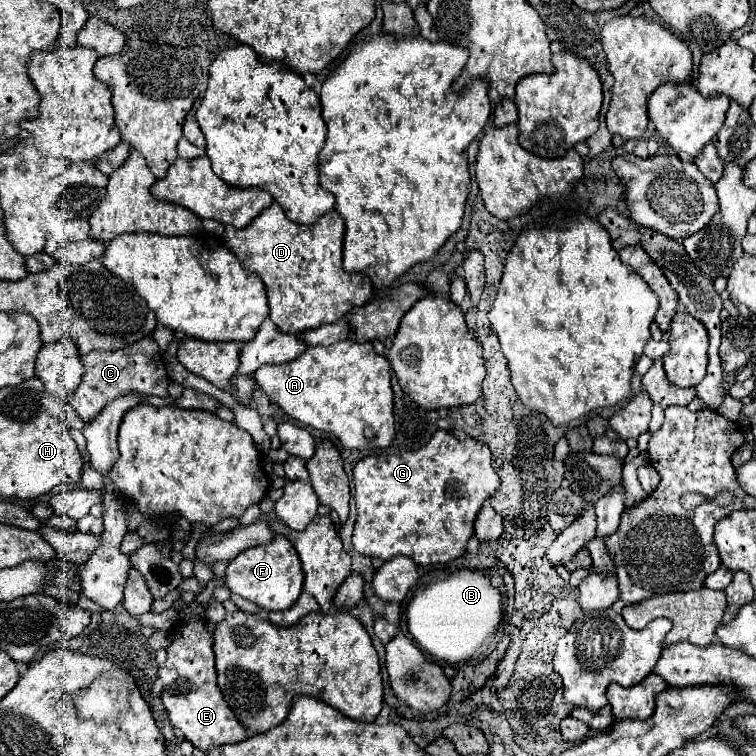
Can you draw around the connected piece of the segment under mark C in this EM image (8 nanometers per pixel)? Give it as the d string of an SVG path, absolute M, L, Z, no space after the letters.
M145 337L137 341L135 345L129 345L125 349L117 351L91 351L83 357L85 373L81 385L75 389L71 397L71 405L77 411L77 415L89 423L109 401L113 401L119 395L125 395L129 391L143 393L143 395L157 395L167 397L167 369L161 359L159 345L153 337Z

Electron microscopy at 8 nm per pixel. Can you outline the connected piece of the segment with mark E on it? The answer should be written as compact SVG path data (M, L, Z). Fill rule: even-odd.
M203 621L177 623L171 629L171 645L167 649L167 663L159 667L159 679L163 681L163 705L169 721L183 733L197 749L209 751L227 743L239 743L247 739L247 729L237 721L233 709L225 703L221 689L217 687L213 635L205 631Z

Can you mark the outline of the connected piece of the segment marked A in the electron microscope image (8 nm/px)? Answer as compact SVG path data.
M345 339L329 347L309 347L303 355L283 365L263 365L253 373L253 379L289 417L301 425L311 425L333 435L345 449L383 449L389 447L395 439L389 367L389 361L373 351L373 343L357 343L353 339Z

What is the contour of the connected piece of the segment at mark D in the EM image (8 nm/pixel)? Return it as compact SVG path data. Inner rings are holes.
M271 203L261 215L257 215L245 229L225 227L223 243L237 255L237 259L243 263L247 271L255 271L267 289L269 297L269 319L275 323L275 327L283 333L301 333L305 329L313 329L323 323L335 323L345 313L349 313L353 307L365 305L373 295L373 283L369 277L363 277L361 273L347 273L341 265L341 245L343 245L343 229L341 217L337 211L325 213L317 223L313 225L299 225L289 221L283 215L283 209L279 203Z

